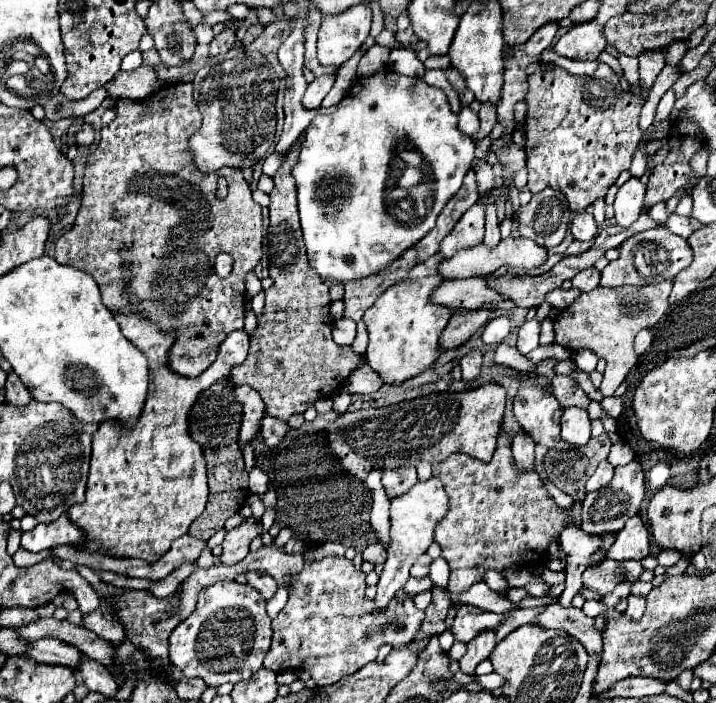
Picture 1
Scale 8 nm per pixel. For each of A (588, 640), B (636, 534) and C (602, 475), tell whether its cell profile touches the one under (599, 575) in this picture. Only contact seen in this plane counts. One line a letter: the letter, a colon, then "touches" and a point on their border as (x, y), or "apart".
A: apart
B: touches (622, 560)
C: apart

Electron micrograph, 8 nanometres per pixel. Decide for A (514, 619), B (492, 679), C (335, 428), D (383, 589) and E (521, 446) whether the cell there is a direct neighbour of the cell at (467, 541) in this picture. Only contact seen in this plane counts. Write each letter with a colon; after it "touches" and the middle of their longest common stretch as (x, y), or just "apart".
A: apart
B: apart
C: touches (473, 456)
D: touches (448, 503)
E: touches (515, 462)

